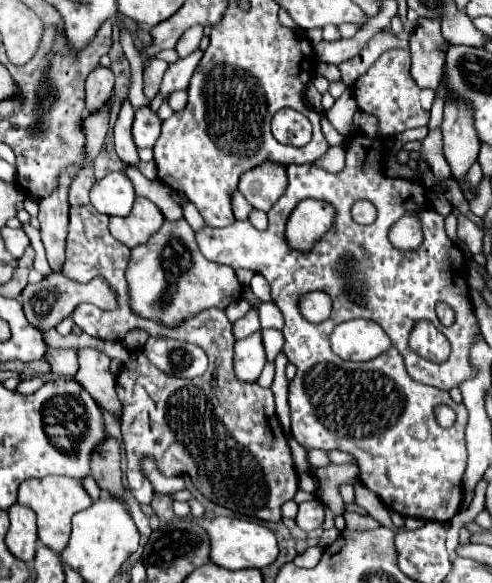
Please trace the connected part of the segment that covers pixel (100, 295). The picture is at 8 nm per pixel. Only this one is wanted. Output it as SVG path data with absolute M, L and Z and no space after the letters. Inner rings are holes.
M53 273L51 277L43 279L37 285L27 285L25 291L23 291L23 311L25 311L25 317L29 319L31 325L35 325L41 331L45 331L49 327L55 327L59 321L69 317L79 303L93 303L93 305L97 305L101 309L115 307L113 293L111 293L111 289L101 279L93 279L89 283L77 283L77 281L67 279L63 273Z

